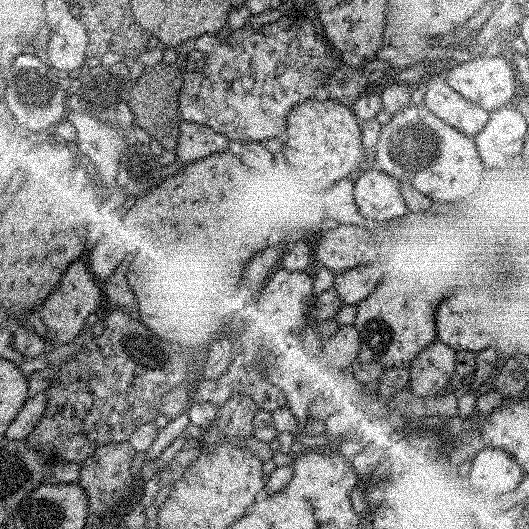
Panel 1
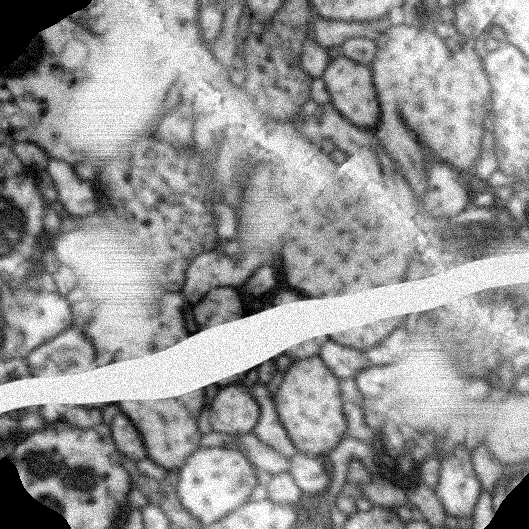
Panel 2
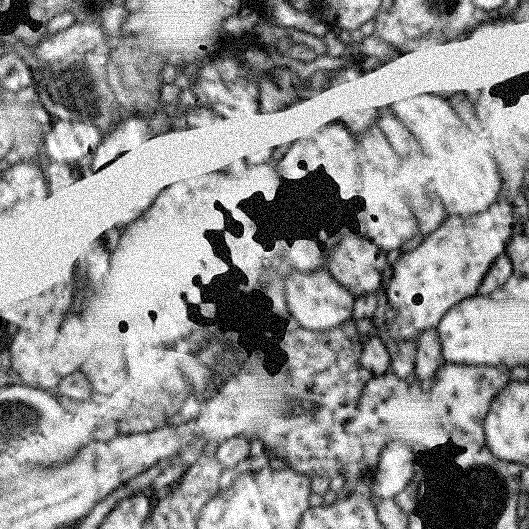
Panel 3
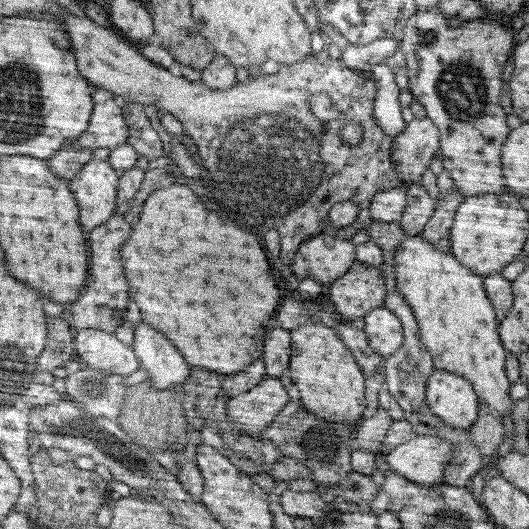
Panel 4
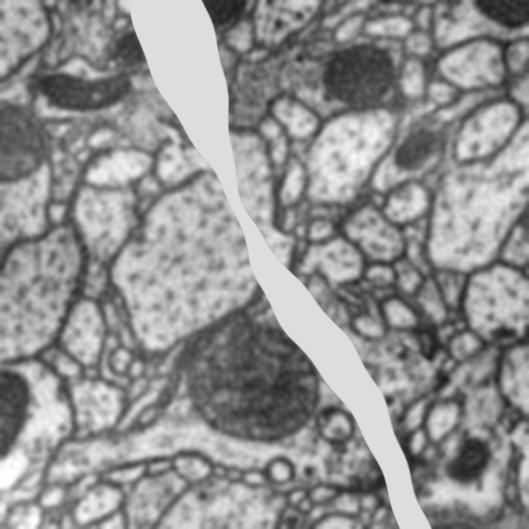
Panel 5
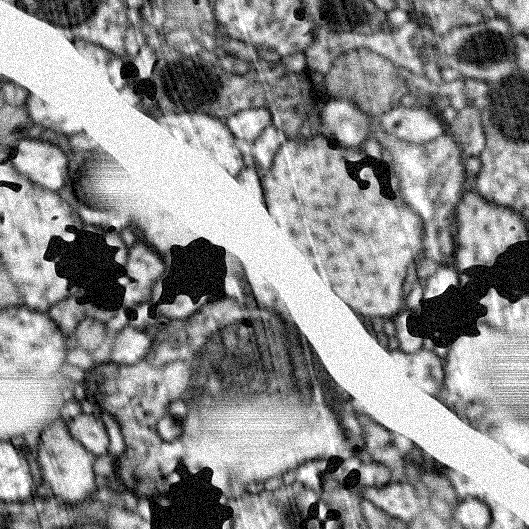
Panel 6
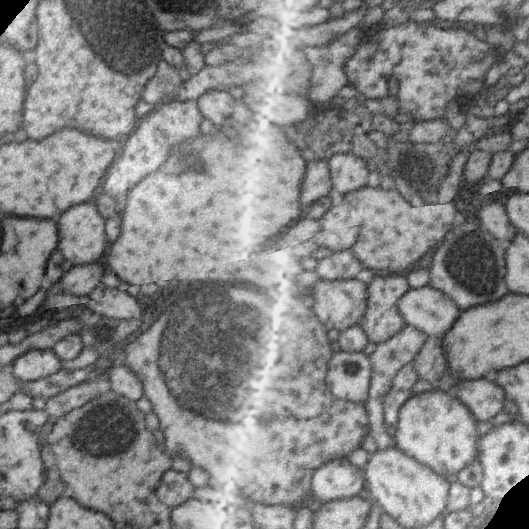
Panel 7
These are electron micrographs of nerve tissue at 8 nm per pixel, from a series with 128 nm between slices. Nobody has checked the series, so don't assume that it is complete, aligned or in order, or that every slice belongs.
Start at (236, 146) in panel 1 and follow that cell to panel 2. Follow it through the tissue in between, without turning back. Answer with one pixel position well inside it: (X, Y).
(343, 363)

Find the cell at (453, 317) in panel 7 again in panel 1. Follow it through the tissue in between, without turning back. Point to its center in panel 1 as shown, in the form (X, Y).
(378, 195)

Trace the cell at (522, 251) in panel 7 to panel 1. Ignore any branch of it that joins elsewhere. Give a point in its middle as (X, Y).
(446, 166)

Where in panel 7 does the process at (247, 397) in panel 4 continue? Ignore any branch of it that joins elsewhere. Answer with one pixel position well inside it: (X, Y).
(348, 173)

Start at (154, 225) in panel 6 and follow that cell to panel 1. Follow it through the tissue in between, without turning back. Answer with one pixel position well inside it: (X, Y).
(323, 139)

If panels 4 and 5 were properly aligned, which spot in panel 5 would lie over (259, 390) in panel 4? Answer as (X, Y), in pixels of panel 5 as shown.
(283, 123)

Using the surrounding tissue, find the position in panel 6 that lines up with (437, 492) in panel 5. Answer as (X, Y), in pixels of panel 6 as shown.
(107, 496)

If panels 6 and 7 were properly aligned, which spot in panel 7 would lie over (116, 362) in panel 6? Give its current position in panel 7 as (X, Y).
(347, 394)

